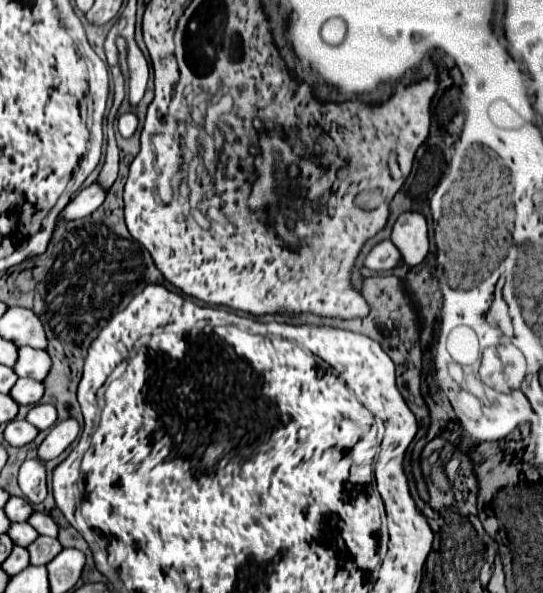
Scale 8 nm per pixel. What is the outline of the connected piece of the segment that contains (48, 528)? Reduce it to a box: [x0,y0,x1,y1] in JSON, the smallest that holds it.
[29,512,59,536]

